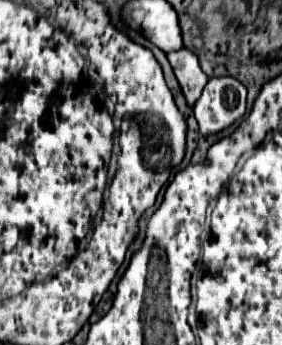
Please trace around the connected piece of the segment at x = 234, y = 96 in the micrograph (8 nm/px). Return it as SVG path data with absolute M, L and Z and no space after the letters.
M210 78L194 104L202 136L218 134L246 112L246 88L236 78Z

